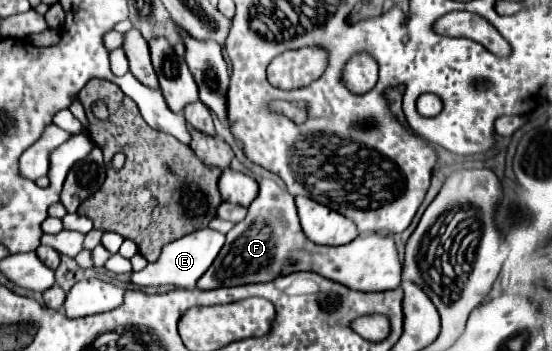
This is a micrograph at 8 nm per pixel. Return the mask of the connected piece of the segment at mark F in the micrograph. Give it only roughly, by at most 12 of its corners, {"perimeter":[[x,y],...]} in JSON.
{"perimeter":[[259,181],[197,289],[315,271],[359,291],[401,285],[391,235],[311,243],[293,195]]}

